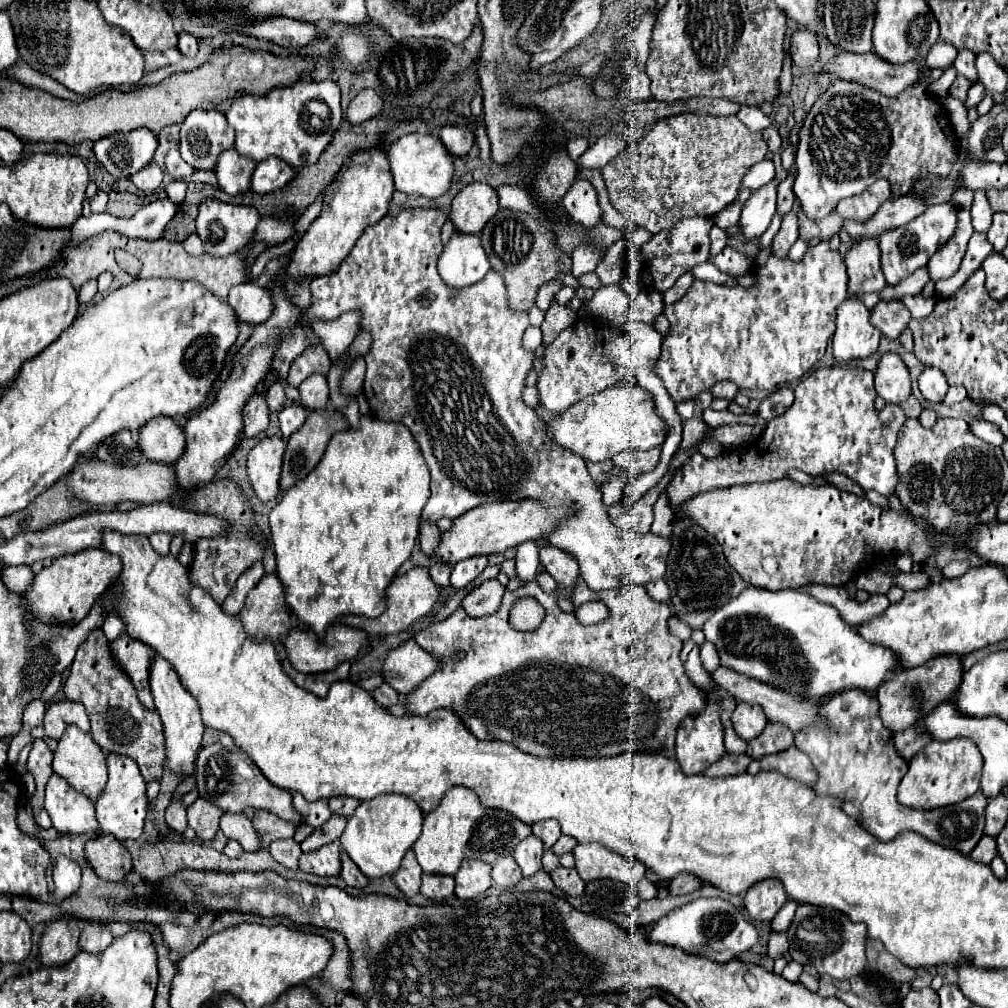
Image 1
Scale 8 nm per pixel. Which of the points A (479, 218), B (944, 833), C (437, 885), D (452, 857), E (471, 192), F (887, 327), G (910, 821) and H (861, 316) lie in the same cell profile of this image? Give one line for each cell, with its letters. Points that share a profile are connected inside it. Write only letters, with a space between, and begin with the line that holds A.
A E
B G
C
D
F
H

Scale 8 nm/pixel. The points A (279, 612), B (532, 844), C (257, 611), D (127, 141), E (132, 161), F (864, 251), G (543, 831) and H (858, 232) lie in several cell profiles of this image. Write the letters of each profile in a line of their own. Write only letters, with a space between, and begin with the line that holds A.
A C
B
D E
F
G
H

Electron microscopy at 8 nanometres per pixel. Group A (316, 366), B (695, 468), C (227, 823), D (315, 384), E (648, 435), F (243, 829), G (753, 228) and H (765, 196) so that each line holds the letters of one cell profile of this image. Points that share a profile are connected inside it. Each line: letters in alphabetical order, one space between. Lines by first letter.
A
B
C F
D
E
G H

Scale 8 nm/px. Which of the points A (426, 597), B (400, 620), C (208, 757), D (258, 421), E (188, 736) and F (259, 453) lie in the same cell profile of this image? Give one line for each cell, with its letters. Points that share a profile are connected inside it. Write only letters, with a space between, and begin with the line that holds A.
A B
C
D
E
F

